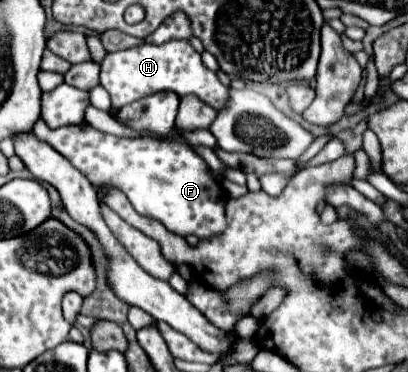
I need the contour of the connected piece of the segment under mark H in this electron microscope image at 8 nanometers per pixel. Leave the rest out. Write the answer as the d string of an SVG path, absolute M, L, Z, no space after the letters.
M168 41L164 45L138 45L108 53L100 65L100 85L110 93L112 107L120 109L128 103L138 101L140 97L154 95L158 91L174 91L180 97L194 93L204 103L214 109L220 109L226 103L228 87L222 85L214 71L206 69L188 41Z

